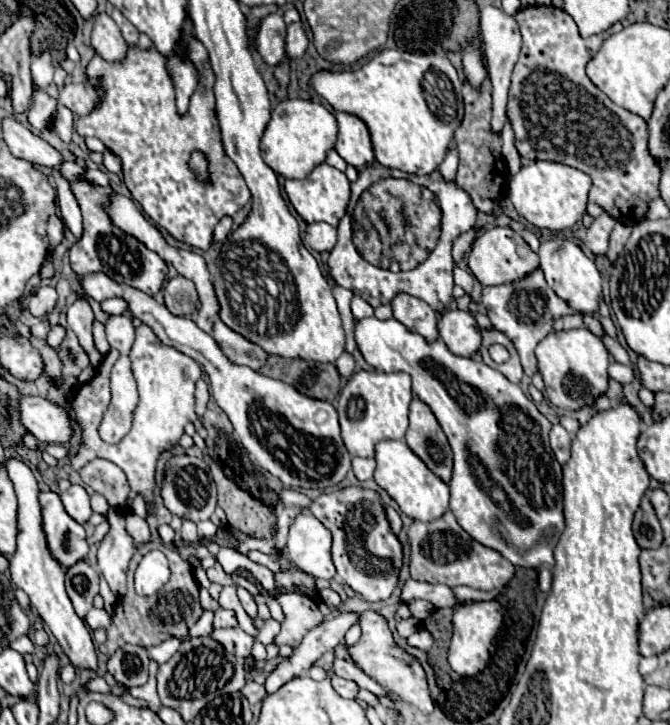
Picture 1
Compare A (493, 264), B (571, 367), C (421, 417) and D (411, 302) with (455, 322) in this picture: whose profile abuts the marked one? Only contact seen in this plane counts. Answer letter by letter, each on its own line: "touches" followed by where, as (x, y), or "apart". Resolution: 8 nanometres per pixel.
A: apart
B: apart
C: apart
D: touches (436, 325)

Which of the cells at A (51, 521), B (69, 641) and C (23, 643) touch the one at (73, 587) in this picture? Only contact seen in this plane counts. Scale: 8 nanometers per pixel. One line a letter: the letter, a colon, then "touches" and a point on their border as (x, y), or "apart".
A: touches (75, 563)
B: touches (71, 600)
C: apart

